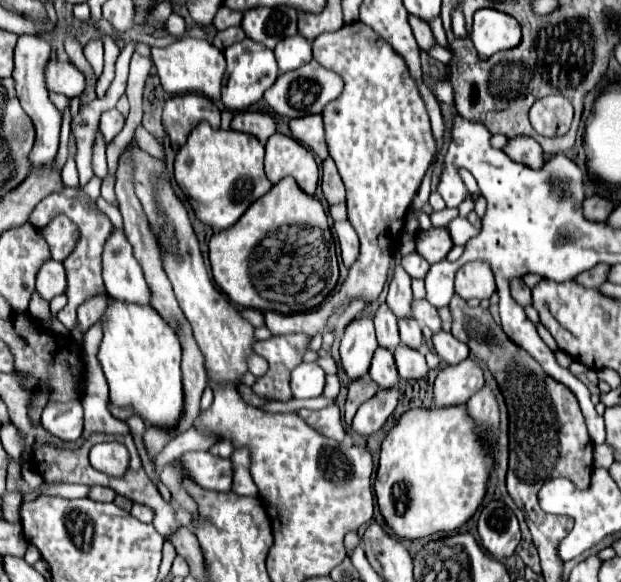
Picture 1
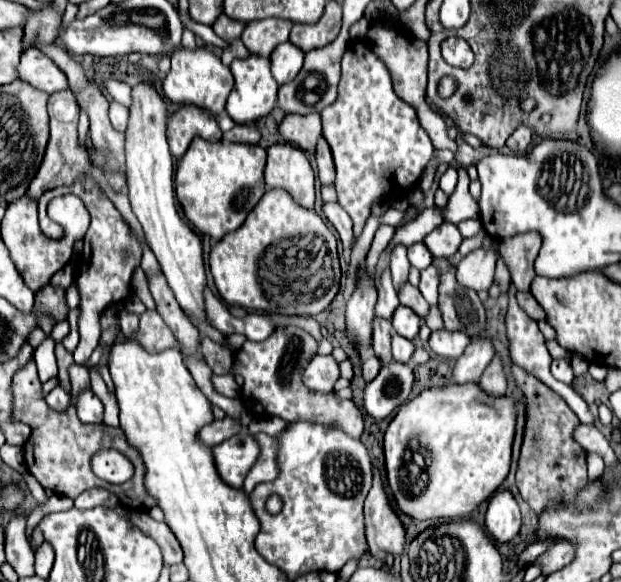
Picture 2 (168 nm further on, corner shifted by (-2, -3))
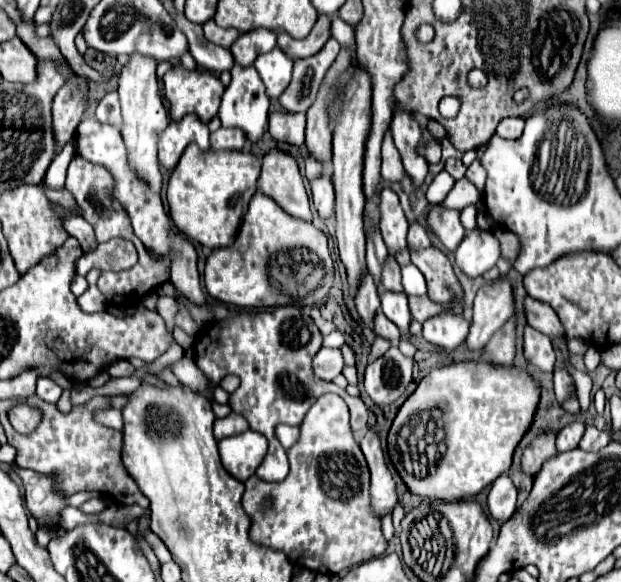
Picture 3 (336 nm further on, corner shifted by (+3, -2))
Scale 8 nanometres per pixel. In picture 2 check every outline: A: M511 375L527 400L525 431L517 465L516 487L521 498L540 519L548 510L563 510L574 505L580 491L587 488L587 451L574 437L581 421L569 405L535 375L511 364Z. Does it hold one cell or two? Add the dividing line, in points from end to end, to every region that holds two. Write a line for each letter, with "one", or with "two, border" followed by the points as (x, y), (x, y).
A: one

